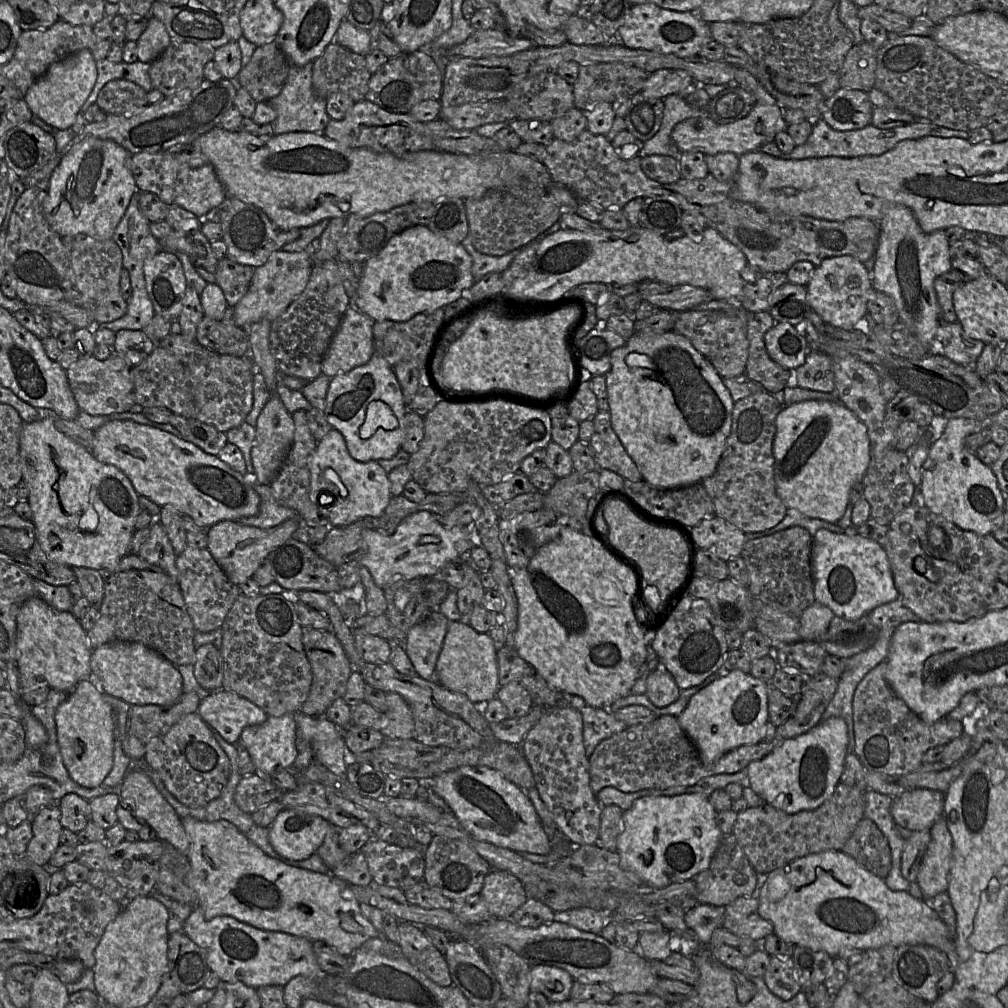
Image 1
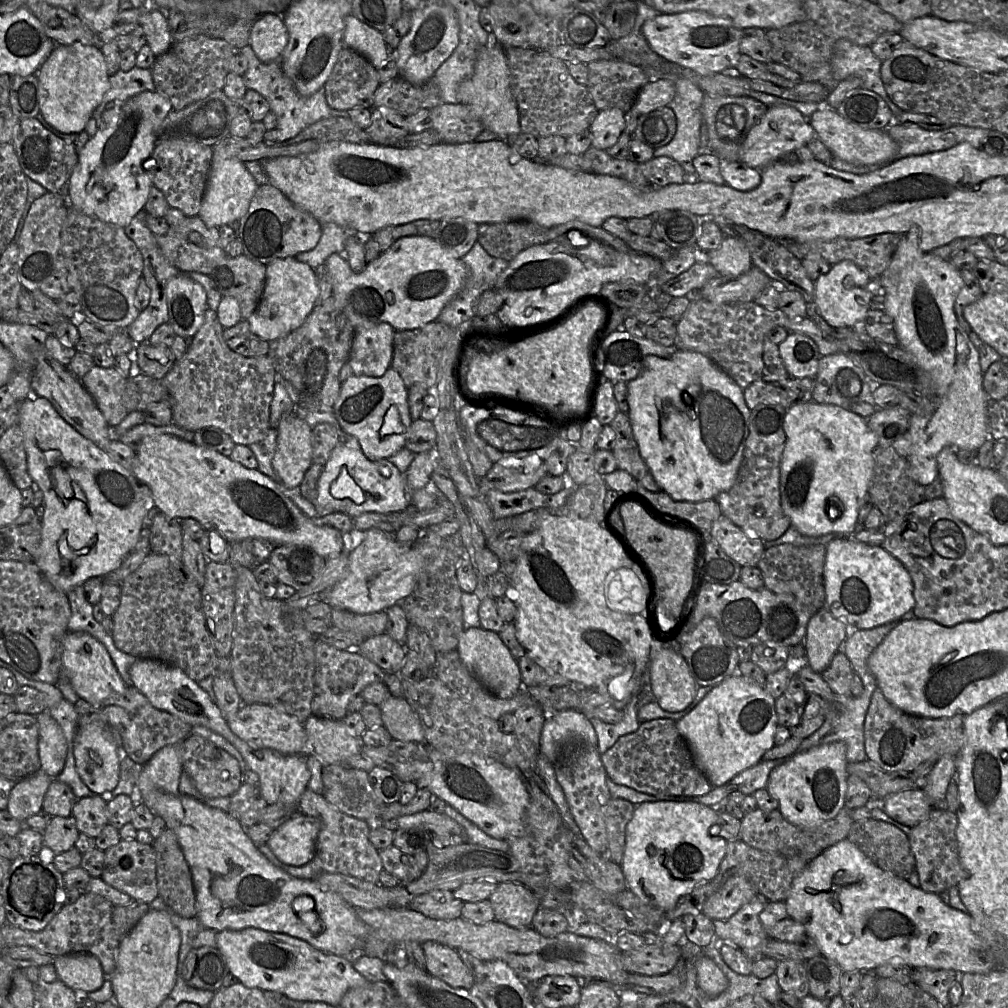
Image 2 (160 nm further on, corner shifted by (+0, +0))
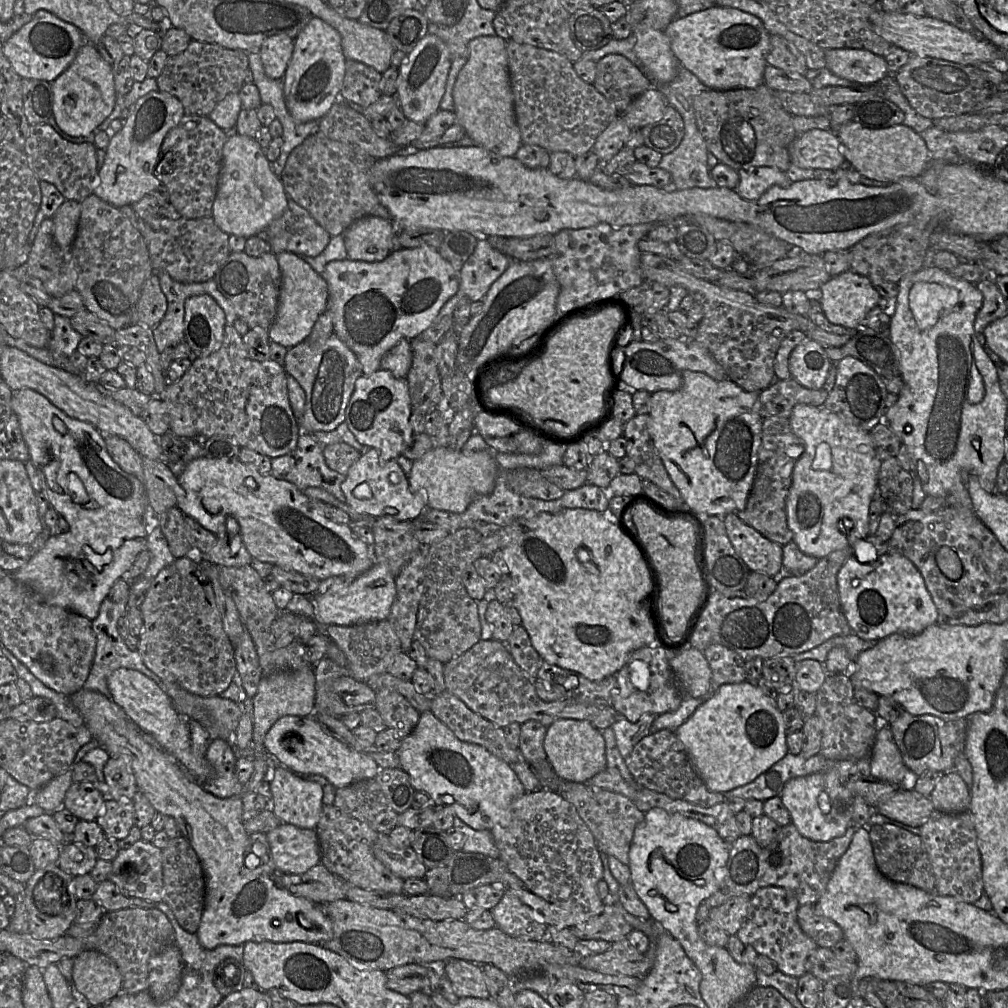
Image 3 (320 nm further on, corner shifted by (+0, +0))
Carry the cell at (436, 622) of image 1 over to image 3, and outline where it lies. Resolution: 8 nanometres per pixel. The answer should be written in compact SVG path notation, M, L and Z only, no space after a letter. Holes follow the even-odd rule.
M491 639L479 640L462 655L444 664L446 690L459 698L472 711L497 726L536 720L545 727L559 719L587 720L598 730L611 727L619 719L613 707L598 707L562 699L554 702L541 700L534 687L534 679L526 675L514 661L506 643Z

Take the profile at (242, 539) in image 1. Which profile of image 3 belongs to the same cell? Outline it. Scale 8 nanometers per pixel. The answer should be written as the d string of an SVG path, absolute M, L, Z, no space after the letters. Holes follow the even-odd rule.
M367 448L361 453L360 458L350 467L341 489L345 503L352 510L374 518L394 517L399 521L413 521L427 509L424 494L411 490L408 478L396 460L380 465L379 452L375 448Z

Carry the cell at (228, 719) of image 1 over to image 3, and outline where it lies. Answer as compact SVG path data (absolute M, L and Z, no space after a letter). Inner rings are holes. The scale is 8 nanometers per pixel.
M284 716L277 720L264 738L265 749L281 765L296 774L318 774L335 788L354 782L375 779L379 765L366 753L358 752L325 733L313 716Z

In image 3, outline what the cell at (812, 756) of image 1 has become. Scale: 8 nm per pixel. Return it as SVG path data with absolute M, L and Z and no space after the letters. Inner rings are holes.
M818 772L789 780L780 793L780 799L789 811L791 824L805 838L828 842L841 837L852 824L854 795L840 782L833 772Z

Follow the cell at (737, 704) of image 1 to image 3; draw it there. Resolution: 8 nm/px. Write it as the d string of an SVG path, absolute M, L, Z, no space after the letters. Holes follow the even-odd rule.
M749 682L720 686L675 732L706 787L722 794L752 782L788 754L787 734L783 713L769 703L756 685Z

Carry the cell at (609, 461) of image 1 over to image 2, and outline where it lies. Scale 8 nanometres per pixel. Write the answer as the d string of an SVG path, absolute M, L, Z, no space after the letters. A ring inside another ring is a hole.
M619 411L610 423L610 427L615 432L612 453L616 459L618 469L629 473L649 491L661 490L640 455L628 413Z

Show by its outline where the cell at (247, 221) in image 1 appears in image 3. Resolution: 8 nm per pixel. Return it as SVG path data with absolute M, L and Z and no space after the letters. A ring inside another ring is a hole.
M289 197L285 212L258 236L266 239L275 255L290 252L307 257L321 254L331 238L304 208Z

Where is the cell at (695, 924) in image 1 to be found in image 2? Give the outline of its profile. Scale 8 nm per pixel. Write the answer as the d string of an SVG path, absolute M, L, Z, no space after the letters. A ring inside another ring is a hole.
M757 894L729 919L713 921L716 938L733 944L751 960L764 957L764 947L770 938L759 915L768 902L764 896Z

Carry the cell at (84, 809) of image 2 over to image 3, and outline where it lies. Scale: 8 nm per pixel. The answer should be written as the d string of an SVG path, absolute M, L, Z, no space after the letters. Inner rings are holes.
M107 798L101 814L95 820L103 829L105 837L125 839L135 825L135 808L132 800Z

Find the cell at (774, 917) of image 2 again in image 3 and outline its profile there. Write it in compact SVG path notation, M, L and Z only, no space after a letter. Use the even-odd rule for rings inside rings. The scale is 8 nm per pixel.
M814 905L800 906L797 919L803 932L814 940L818 947L830 949L844 940L842 929L831 919L818 914Z

